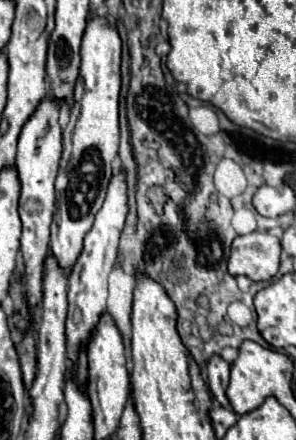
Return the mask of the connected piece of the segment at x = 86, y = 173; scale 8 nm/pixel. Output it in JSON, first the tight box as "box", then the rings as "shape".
{"box":[50,17,122,273],"shape":[[[90,17],[84,39],[82,39],[82,65],[80,65],[80,75],[74,91],[74,107],[70,109],[70,121],[64,129],[62,143],[64,143],[64,153],[60,159],[60,171],[56,177],[56,209],[54,209],[54,221],[52,221],[52,235],[50,235],[50,251],[54,257],[58,257],[58,265],[70,273],[74,267],[74,261],[82,253],[82,241],[86,233],[92,229],[94,217],[98,209],[104,203],[106,197],[106,187],[112,177],[112,163],[118,155],[118,141],[120,141],[120,131],[118,131],[118,93],[120,93],[120,51],[122,43],[118,37],[118,31],[114,25],[106,23],[100,17]]]}

